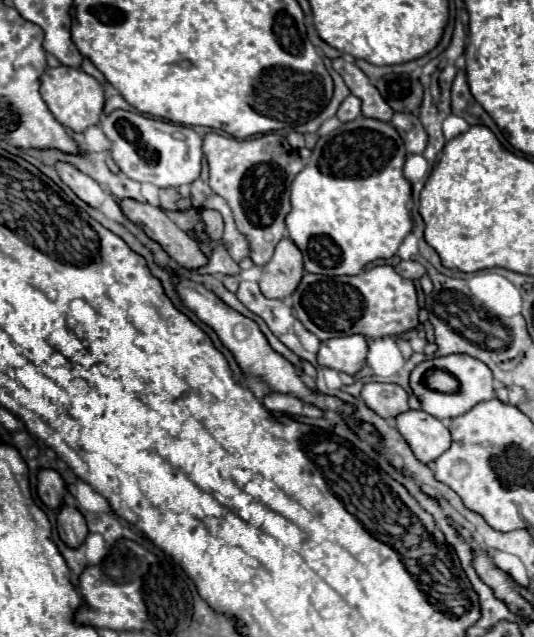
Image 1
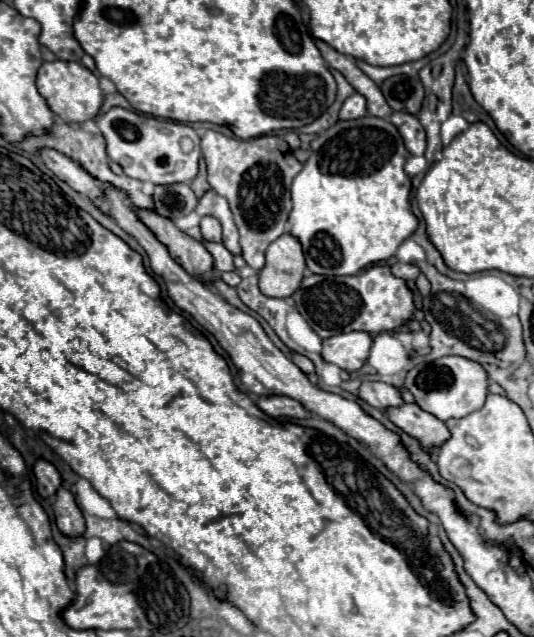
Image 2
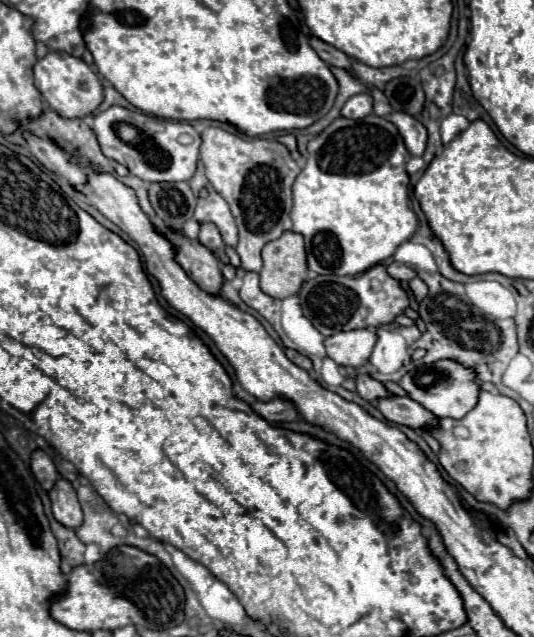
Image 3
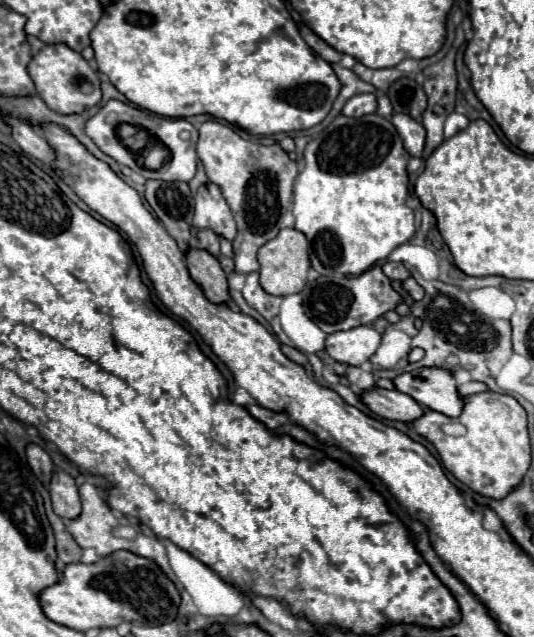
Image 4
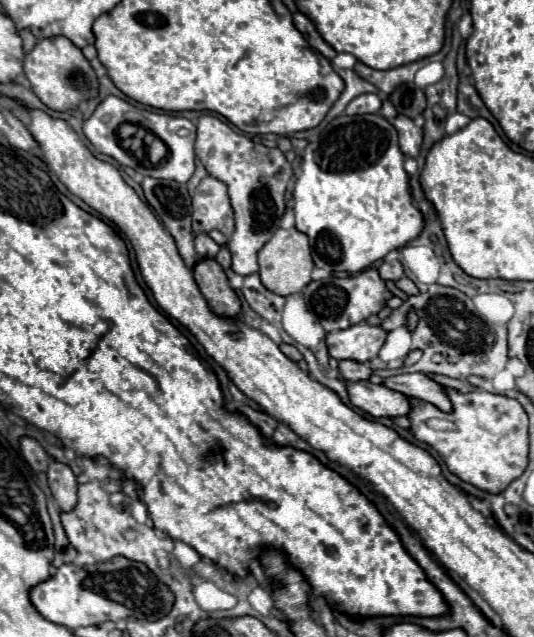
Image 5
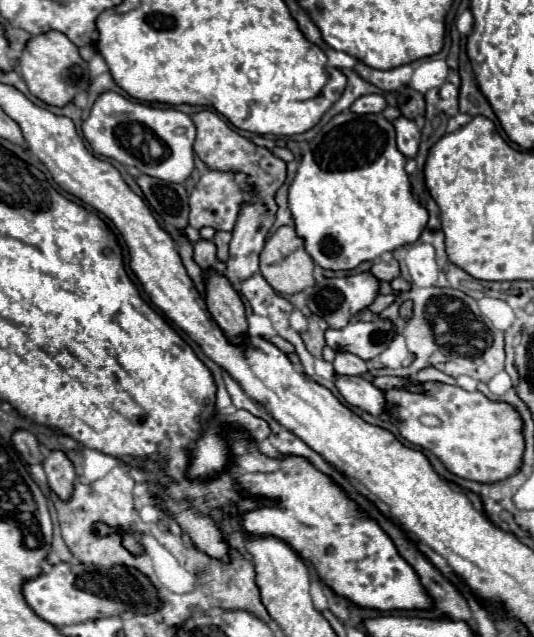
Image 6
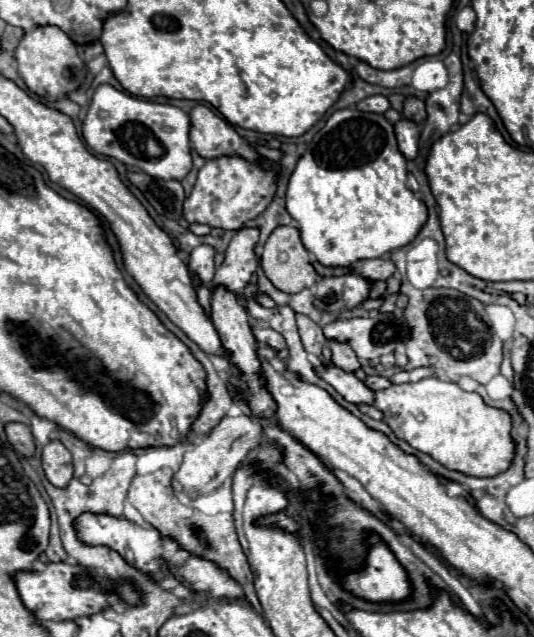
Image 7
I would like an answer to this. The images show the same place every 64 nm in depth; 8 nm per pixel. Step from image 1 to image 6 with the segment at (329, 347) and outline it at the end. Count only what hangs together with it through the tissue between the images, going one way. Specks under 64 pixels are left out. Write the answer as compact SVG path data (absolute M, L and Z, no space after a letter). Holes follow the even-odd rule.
M378 316L372 322L352 320L340 330L328 328L326 344L334 350L352 352L362 360L372 360L388 348L394 336L396 336L396 326L390 320Z

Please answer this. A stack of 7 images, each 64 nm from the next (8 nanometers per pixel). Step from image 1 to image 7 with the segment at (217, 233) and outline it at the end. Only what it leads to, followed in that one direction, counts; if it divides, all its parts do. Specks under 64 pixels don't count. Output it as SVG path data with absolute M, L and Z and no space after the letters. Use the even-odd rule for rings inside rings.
M202 244L198 248L192 250L190 254L190 264L188 264L188 272L192 276L196 276L200 280L202 286L208 286L212 276L214 276L214 248L208 244Z

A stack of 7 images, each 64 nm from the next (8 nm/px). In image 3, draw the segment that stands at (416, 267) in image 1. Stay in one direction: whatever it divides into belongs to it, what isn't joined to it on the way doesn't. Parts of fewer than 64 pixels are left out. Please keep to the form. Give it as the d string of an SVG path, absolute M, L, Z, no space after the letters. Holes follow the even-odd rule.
M400 262L388 264L388 266L386 266L386 272L388 272L392 278L396 278L396 280L406 280L406 282L416 276L416 272L414 272L412 268L408 268L408 266L400 264Z

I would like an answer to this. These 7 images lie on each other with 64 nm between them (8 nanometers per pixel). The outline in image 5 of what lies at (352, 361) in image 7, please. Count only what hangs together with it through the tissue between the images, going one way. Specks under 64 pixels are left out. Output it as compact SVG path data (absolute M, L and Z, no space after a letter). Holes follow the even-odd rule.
M340 360L338 372L342 374L344 380L368 380L370 376L370 368L356 360Z

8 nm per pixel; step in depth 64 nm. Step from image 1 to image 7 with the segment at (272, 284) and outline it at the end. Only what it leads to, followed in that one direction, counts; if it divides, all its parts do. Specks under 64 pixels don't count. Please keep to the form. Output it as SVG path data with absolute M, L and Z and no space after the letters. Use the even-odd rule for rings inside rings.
M278 226L270 238L266 240L264 248L262 248L262 268L266 272L266 276L272 280L272 284L282 290L282 292L300 292L304 288L314 286L316 282L316 270L312 268L312 256L310 252L304 248L302 240L300 240L300 232L294 226Z

